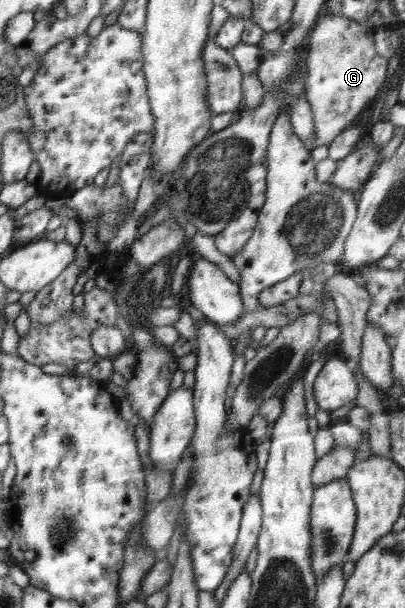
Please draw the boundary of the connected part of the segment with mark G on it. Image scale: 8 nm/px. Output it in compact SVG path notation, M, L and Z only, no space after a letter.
M326 16L320 19L309 40L305 97L314 118L313 146L329 145L338 133L385 88L389 60L375 50L377 28L350 22L344 16Z

